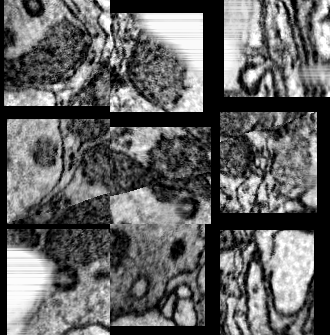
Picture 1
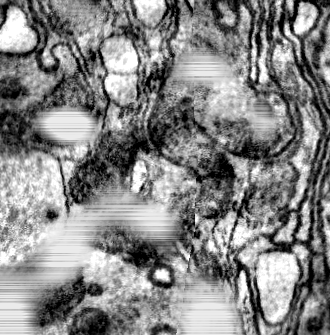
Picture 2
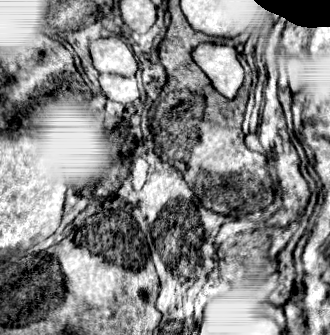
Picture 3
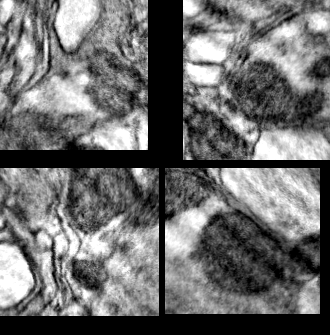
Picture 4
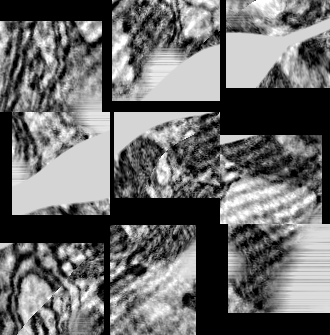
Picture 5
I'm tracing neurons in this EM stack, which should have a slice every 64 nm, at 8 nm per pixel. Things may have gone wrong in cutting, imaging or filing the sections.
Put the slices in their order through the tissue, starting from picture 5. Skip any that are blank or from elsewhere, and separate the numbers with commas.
5, 4, 3, 2, 1

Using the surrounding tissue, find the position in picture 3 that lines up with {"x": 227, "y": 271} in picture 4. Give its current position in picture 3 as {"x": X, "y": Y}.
{"x": 29, "y": 307}

